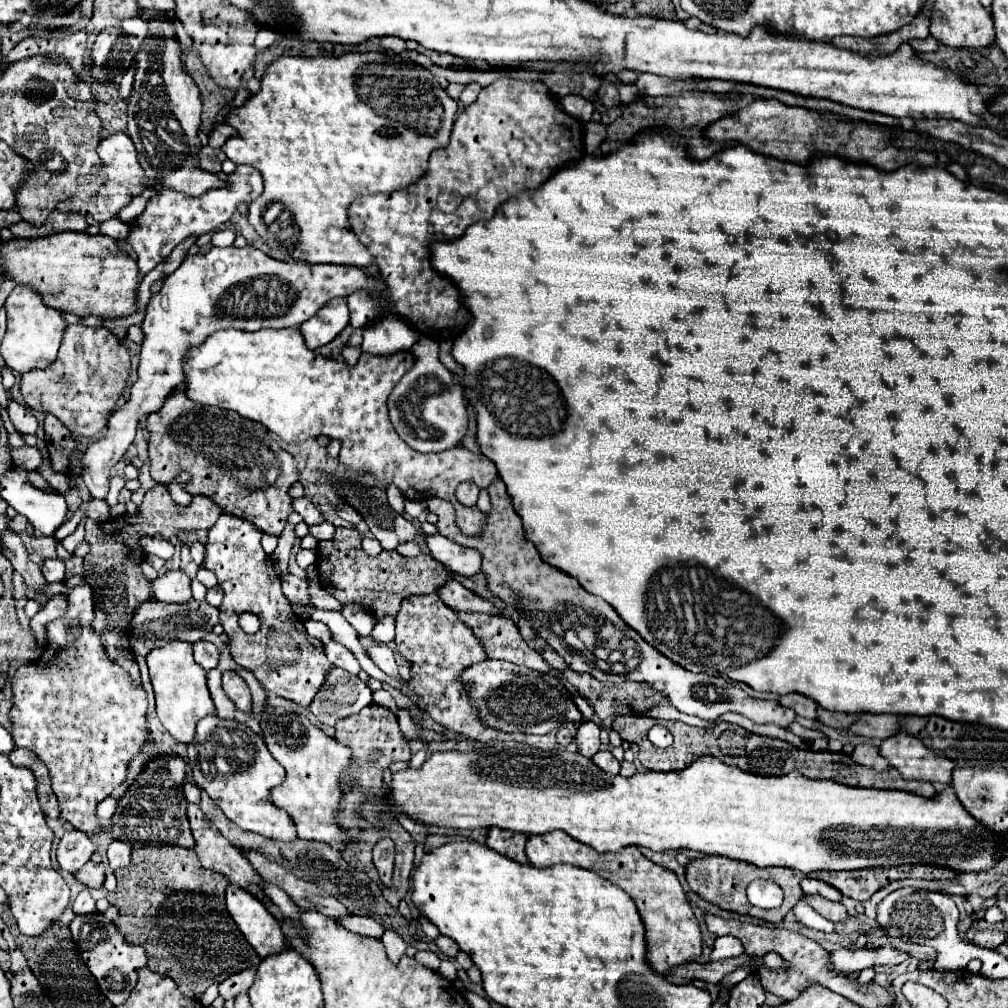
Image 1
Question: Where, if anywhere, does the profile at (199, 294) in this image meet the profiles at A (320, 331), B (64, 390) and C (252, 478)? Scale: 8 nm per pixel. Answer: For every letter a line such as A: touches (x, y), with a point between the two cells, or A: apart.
A: touches (320, 308)
B: touches (110, 416)
C: touches (165, 401)

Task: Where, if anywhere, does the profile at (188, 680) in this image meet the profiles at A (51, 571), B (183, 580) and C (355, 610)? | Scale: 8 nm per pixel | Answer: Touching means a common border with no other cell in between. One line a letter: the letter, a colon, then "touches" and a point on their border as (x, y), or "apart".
A: apart
B: apart
C: apart

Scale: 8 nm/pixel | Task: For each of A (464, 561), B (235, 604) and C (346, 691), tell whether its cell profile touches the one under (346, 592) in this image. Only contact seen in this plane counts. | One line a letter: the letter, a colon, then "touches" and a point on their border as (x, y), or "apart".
A: touches (440, 562)
B: apart
C: apart

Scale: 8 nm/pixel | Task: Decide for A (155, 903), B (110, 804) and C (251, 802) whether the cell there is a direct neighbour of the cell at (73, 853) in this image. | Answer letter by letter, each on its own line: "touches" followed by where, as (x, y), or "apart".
A: apart
B: apart
C: apart

